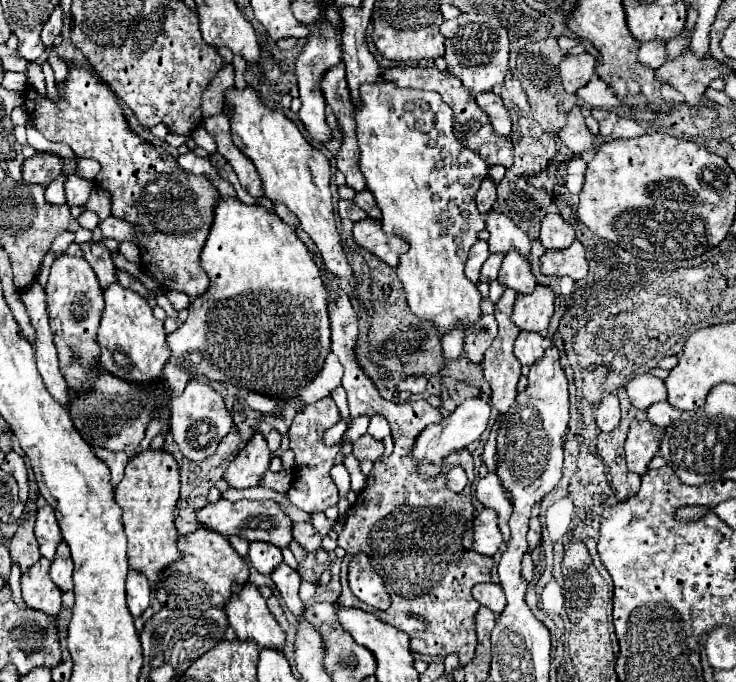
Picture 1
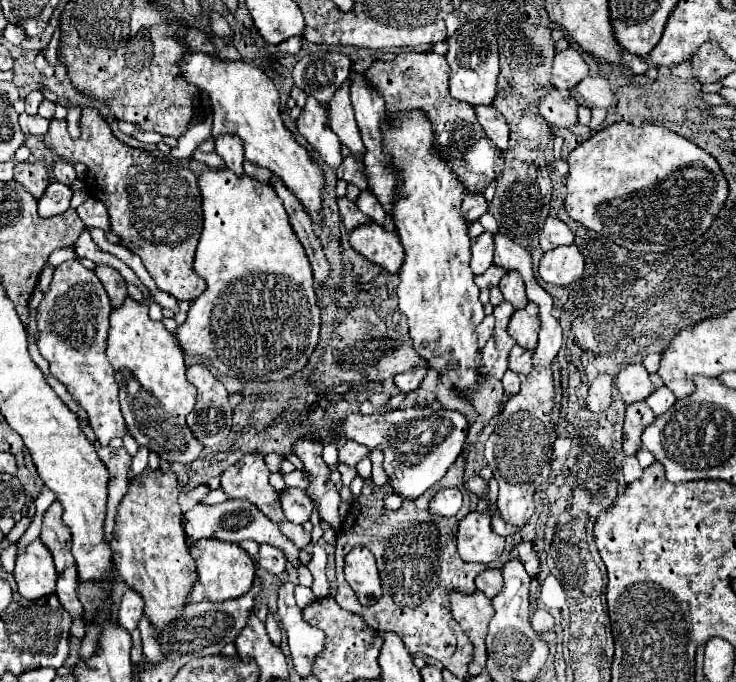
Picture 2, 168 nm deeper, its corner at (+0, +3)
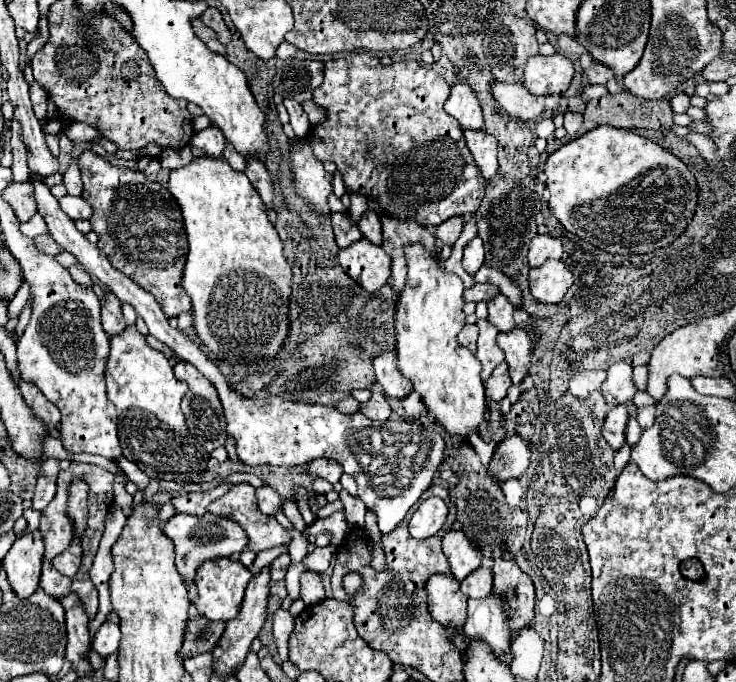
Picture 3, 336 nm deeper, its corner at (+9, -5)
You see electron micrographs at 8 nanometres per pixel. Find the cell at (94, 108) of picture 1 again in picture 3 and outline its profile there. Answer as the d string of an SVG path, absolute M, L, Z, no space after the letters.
M87 149L79 159L83 179L83 199L95 207L91 217L93 231L101 237L97 247L109 257L111 265L127 273L137 285L147 289L167 317L177 317L191 309L191 297L181 287L187 257L187 233L181 207L167 187L153 183L145 173L111 165L105 157Z

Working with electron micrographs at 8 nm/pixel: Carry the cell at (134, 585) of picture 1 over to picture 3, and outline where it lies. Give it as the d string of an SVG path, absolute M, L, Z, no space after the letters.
M103 623L101 629L97 631L95 639L93 639L93 649L101 655L107 657L111 653L115 653L119 649L119 625L117 623Z

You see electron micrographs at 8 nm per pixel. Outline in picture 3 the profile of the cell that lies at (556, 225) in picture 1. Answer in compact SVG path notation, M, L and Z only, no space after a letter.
M549 233L533 237L529 245L529 265L531 267L543 265L547 259L561 259L561 255L563 255L561 241L557 237L551 237Z

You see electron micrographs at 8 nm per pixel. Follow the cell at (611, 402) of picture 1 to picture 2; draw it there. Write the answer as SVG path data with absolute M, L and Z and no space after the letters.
M598 375L592 383L590 383L590 389L588 389L588 397L586 397L586 405L588 409L600 413L600 411L606 411L612 403L612 395L610 395L610 389L612 389L612 375Z

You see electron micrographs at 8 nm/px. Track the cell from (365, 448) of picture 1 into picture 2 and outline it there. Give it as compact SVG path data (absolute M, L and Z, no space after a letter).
M346 441L338 449L338 463L350 465L350 467L354 467L364 457L368 457L368 449L364 449L364 445L360 445L356 441Z

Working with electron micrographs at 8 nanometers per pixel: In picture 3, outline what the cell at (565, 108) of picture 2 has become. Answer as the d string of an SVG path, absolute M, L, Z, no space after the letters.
M495 81L493 95L499 101L499 105L517 119L531 121L545 113L545 97L537 97L537 95L529 93L523 85Z

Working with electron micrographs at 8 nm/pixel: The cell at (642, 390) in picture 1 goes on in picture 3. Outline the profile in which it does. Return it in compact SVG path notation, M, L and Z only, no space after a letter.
M619 361L607 369L607 379L601 387L605 403L615 407L621 403L633 401L637 387L633 383L633 367L625 361Z

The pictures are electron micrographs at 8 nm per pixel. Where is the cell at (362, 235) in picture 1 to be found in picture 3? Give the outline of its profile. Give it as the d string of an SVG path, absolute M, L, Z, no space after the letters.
M365 237L339 251L341 267L369 293L387 283L391 271L391 259L381 245L367 241Z

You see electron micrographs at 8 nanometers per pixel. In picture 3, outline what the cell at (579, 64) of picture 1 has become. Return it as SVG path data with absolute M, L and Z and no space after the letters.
M559 53L551 55L551 57L537 55L537 57L531 57L531 61L525 65L525 87L535 95L561 95L569 89L573 75L575 75L575 67L573 67L571 59L567 59Z

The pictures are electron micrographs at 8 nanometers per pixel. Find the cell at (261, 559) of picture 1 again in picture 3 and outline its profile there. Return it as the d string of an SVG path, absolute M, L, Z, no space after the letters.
M287 553L279 555L279 557L277 557L277 559L269 565L269 571L271 571L271 581L281 581L281 579L285 577L285 573L287 573L289 563L291 563L291 559L289 559L289 555L287 555Z

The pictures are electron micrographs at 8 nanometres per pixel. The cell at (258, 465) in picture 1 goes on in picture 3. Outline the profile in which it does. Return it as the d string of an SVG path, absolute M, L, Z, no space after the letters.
M235 483L231 489L207 505L207 511L235 519L249 537L249 549L261 551L281 545L291 545L291 535L283 529L275 517L261 513L255 497L255 487L249 483Z

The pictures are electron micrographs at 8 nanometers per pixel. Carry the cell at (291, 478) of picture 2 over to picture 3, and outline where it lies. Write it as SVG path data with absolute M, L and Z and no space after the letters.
M345 509L333 513L327 519L317 519L315 523L307 525L305 531L307 533L323 533L323 531L329 531L333 535L331 545L335 545L335 547L341 545L343 543L343 533L349 533L349 525L347 525L347 519L345 519Z

